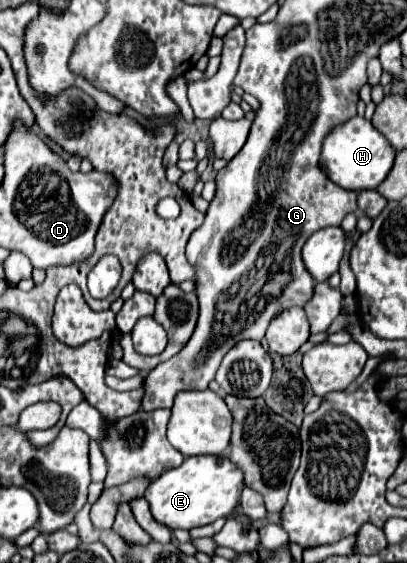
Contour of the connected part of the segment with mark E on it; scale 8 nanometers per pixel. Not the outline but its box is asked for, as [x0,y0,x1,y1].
[144,455,244,529]

